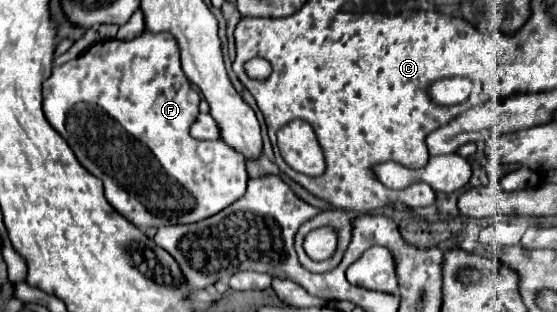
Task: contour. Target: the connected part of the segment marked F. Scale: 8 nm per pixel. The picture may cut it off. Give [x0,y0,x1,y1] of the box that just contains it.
[44,30,248,230]

